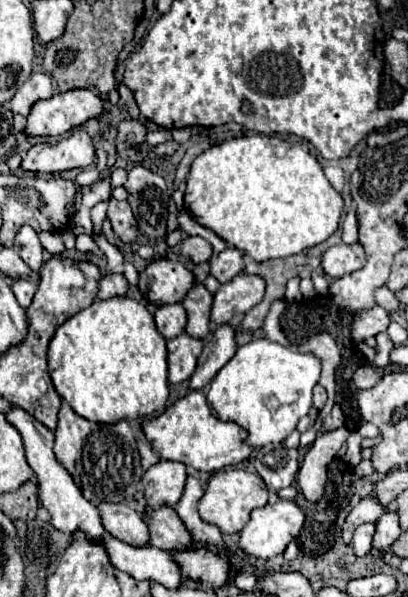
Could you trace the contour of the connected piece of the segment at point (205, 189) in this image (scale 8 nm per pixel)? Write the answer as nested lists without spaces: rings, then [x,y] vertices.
[[[243,135],[219,145],[211,145],[191,165],[185,179],[185,209],[203,227],[217,233],[225,243],[247,253],[261,263],[275,257],[289,257],[329,239],[343,209],[341,195],[331,187],[319,161],[301,145],[291,145],[273,135]]]

